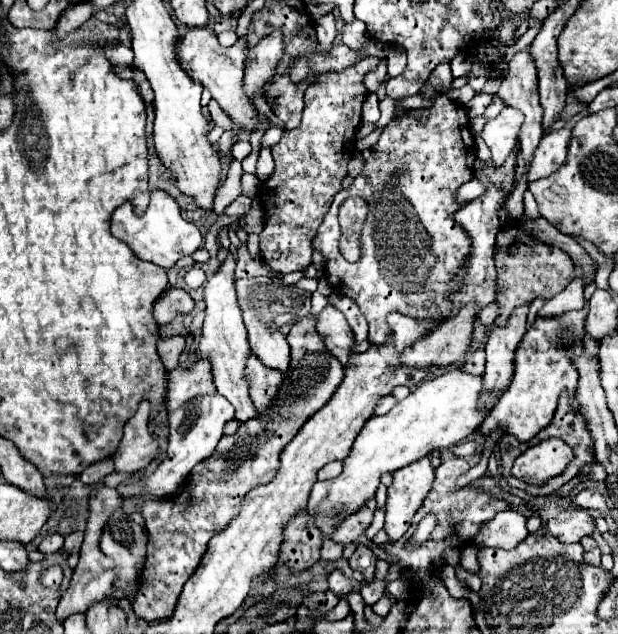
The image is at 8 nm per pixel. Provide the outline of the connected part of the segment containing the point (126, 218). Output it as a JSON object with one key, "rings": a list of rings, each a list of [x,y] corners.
{"rings":[[[162,190],[152,192],[150,206],[142,216],[136,216],[130,204],[122,204],[112,216],[112,234],[118,240],[126,242],[138,258],[162,268],[172,268],[182,256],[194,254],[202,246],[202,234],[196,228],[196,224],[184,220],[180,216],[176,200]]]}

